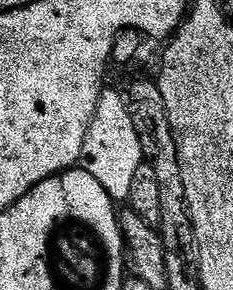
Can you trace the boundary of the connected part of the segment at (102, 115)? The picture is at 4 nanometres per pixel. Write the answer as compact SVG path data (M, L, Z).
M111 86L105 87L100 93L98 110L94 114L92 125L86 134L86 142L82 146L80 164L84 171L90 174L90 178L94 178L102 185L102 190L106 190L106 194L110 194L113 202L124 202L128 199L130 188L134 186L134 176L138 174L138 170L145 162L142 142L138 142L138 130L134 130L134 122L130 119L125 93L123 91L115 92Z

